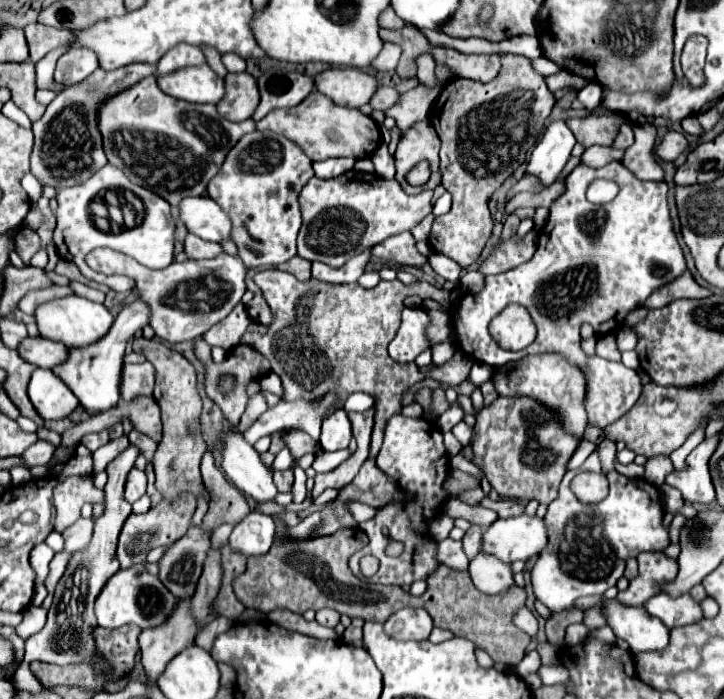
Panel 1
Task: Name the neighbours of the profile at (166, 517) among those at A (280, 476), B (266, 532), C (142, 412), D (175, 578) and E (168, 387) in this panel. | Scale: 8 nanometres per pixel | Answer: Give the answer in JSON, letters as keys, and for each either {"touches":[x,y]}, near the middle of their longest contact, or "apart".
{"A":"apart","B":"apart","C":"apart","D":{"touches":[180,538]},"E":{"touches":[180,498]}}

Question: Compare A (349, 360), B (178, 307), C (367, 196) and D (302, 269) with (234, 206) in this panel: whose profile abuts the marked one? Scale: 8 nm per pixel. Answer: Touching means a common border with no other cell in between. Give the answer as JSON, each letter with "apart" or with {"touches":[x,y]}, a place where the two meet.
{"A":{"touches":[268,267]},"B":{"touches":[242,261]},"C":{"touches":[301,214]},"D":{"touches":[288,260]}}

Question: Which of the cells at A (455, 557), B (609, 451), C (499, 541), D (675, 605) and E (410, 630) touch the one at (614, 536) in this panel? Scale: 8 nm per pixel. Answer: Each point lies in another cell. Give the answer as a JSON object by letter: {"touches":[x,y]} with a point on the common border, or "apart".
{"A":"apart","B":{"touches":[599,460]},"C":{"touches":[547,536]},"D":"apart","E":"apart"}

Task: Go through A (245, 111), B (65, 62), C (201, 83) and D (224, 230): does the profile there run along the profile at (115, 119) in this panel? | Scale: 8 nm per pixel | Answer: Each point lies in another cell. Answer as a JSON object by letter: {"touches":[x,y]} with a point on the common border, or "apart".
{"A":{"touches":[229,119]},"B":"apart","C":{"touches":[182,98]},"D":{"touches":[191,196]}}

